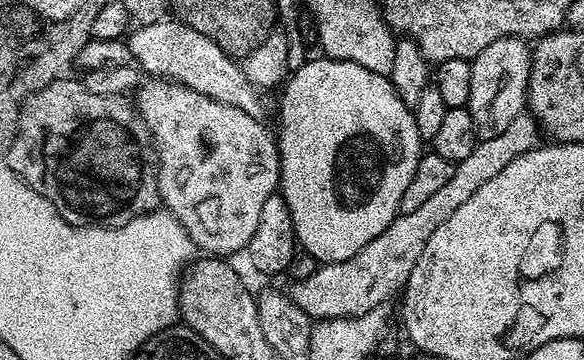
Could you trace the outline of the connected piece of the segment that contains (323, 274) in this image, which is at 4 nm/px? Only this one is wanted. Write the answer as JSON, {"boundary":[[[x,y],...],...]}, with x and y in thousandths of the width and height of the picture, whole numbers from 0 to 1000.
{"boundary":[[[892,314],[853,369],[853,381],[822,386],[812,425],[781,456],[777,492],[757,514],[757,525],[738,542],[709,592],[687,592],[678,611],[634,681],[620,681],[606,714],[592,714],[592,725],[557,731],[543,739],[531,769],[505,778],[498,789],[500,833],[510,844],[536,889],[546,892],[568,883],[592,883],[598,875],[616,875],[644,850],[663,844],[670,819],[690,811],[702,758],[709,758],[709,736],[716,714],[723,714],[723,692],[729,692],[729,669],[743,650],[743,636],[779,592],[796,558],[805,558],[832,503],[841,503],[880,447],[880,436],[894,436],[894,425],[911,417],[928,386],[928,353],[909,317]]]}

